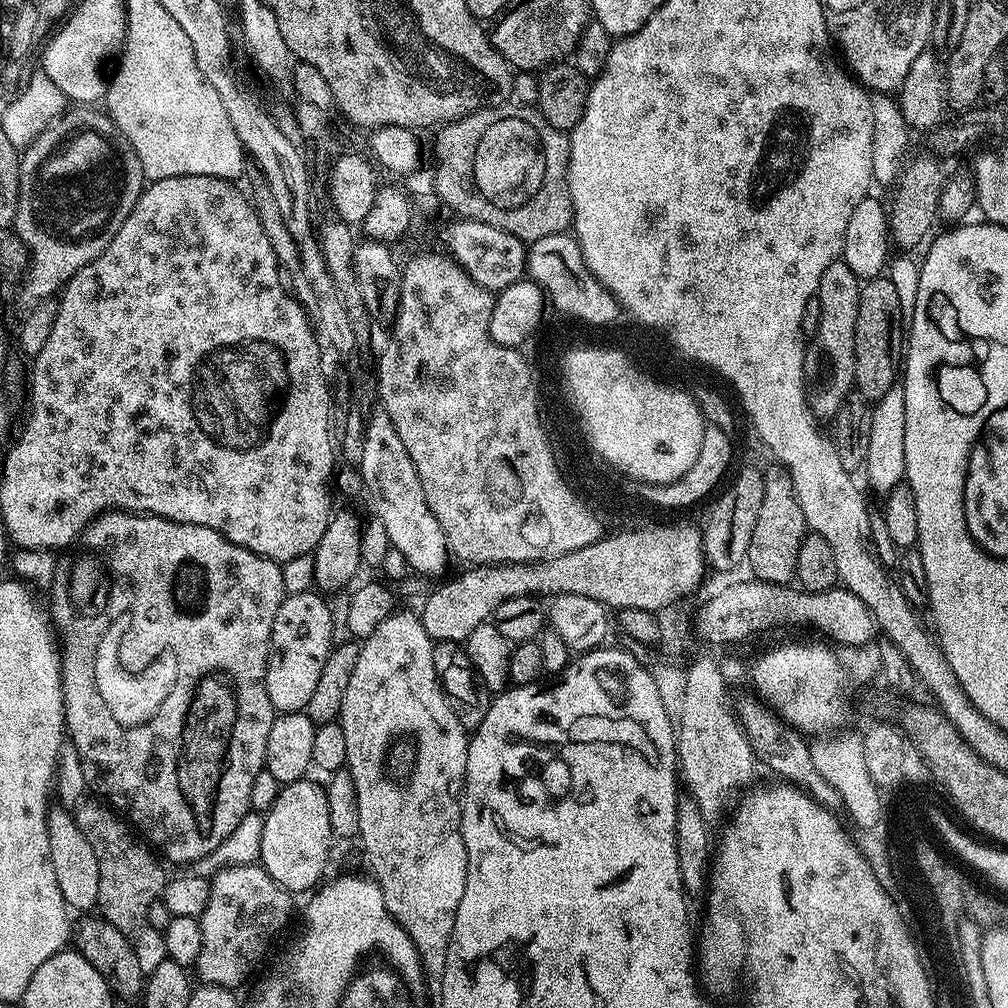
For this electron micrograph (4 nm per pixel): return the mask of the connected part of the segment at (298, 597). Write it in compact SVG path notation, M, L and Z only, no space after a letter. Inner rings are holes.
M311 591L285 595L274 618L268 669L263 681L270 702L280 714L305 711L322 675L327 656L334 647L332 612L324 601L327 599L319 591Z

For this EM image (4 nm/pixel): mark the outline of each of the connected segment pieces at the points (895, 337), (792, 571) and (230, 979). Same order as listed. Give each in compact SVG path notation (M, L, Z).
M884 274L875 276L872 280L861 283L860 297L858 298L858 322L854 330L854 346L856 347L856 382L855 387L860 388L859 395L865 401L883 401L889 395L892 383L898 380L898 361L902 356L902 345L906 340L906 328L900 325L900 296L901 289L894 286L894 282Z
M775 467L763 469L764 493L761 505L758 506L758 518L754 522L754 532L750 534L746 564L747 567L752 567L753 574L751 575L757 581L784 586L796 575L799 546L806 535L806 525L802 506L794 494L794 486L792 479L788 476L787 468Z
M259 863L230 864L211 877L209 901L205 910L198 917L201 930L201 948L194 963L200 971L204 984L215 984L217 988L236 990L236 987L259 966L265 963L264 955L272 944L272 939L283 930L292 916L293 893L283 888Z

